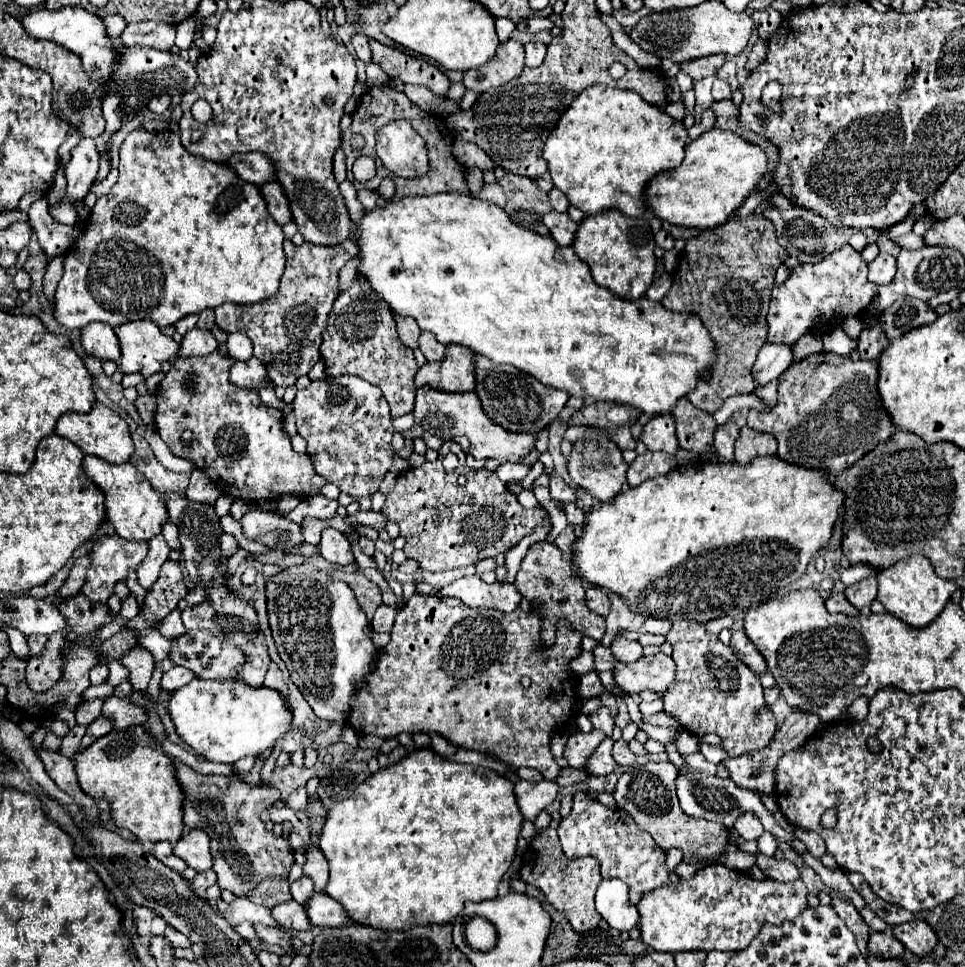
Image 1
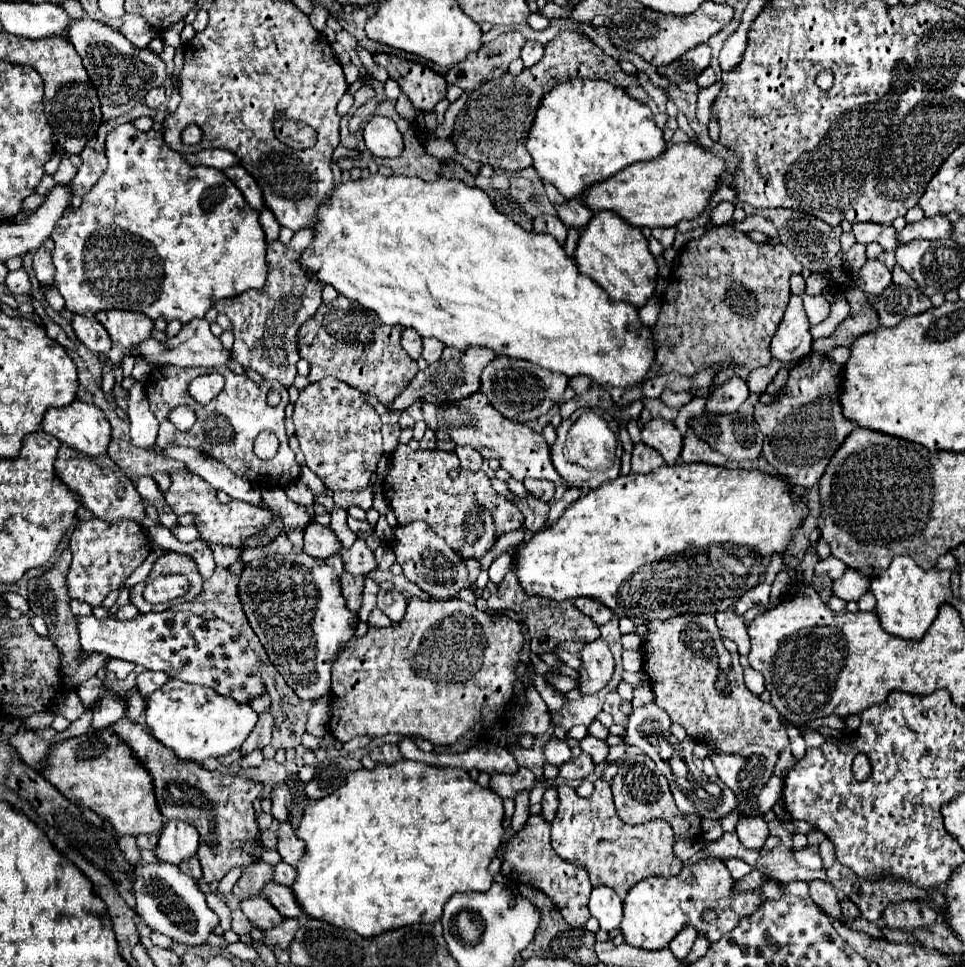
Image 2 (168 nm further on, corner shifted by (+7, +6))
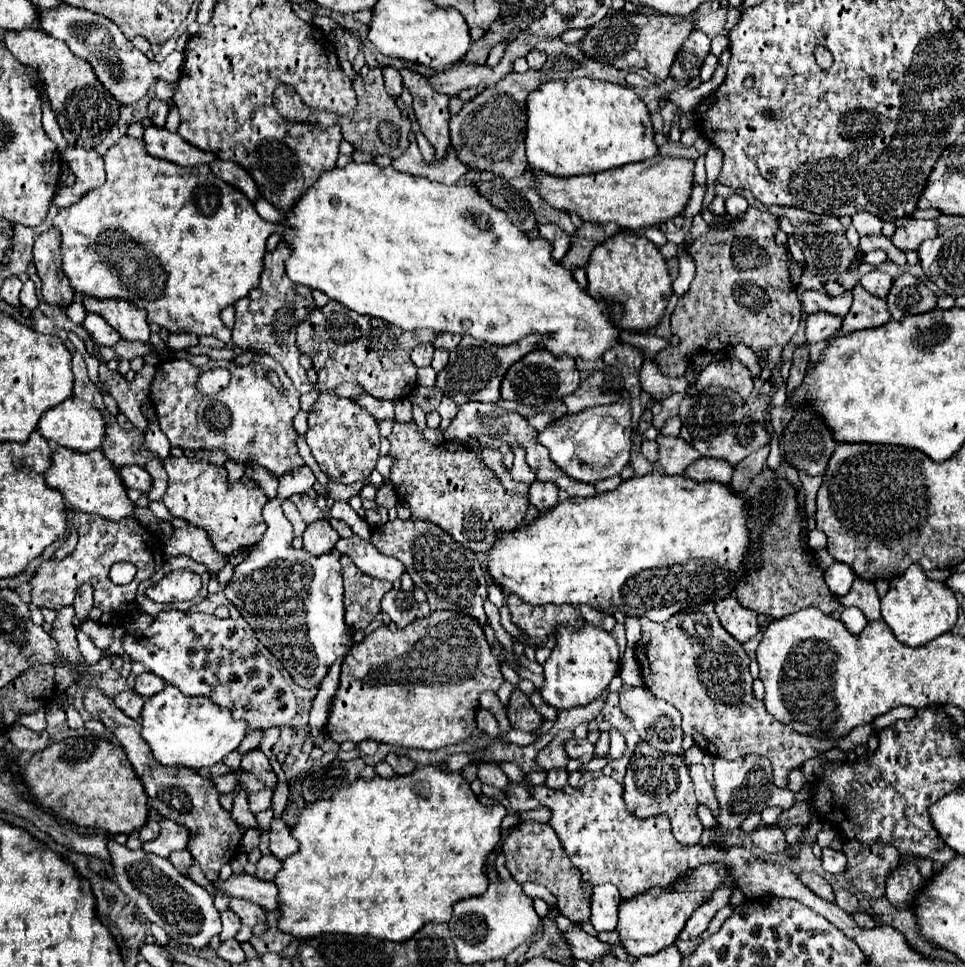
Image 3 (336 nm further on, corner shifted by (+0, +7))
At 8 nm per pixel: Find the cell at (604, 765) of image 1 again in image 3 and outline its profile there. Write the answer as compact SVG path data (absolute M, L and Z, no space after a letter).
M553 768L553 770L549 770L549 772L547 772L545 786L551 788L551 790L559 790L559 788L567 786L567 770L563 770L563 768Z

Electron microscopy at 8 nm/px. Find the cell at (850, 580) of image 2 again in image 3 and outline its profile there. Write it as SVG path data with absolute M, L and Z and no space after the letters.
M833 562L825 570L825 582L827 582L829 590L839 594L839 596L845 596L849 592L853 580L855 580L855 574L845 562Z

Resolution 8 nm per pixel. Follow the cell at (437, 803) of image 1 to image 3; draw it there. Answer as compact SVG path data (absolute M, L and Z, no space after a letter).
M419 766L413 776L395 776L391 780L375 776L373 780L355 780L347 788L337 790L329 800L319 800L313 804L307 804L303 812L297 818L295 828L291 830L293 838L299 842L299 852L283 860L281 872L275 876L275 884L279 888L279 924L277 928L283 934L291 934L293 938L299 940L309 940L319 934L353 934L353 936L373 936L377 940L393 940L393 942L405 942L409 940L419 928L423 928L427 922L449 922L453 904L471 896L481 896L485 892L489 878L487 878L487 856L489 852L497 846L499 842L499 826L501 820L505 818L507 810L505 806L483 806L477 796L471 792L469 782L459 774L459 772L447 772L439 770L437 766Z

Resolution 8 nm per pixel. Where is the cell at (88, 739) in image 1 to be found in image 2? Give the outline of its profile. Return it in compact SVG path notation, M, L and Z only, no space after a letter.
M104 693L92 707L92 729L106 729L124 717L124 703L112 693Z

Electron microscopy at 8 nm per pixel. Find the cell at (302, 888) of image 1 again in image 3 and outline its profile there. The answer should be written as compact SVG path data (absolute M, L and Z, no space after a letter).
M267 854L267 856L263 856L263 858L257 862L257 872L255 872L255 876L257 876L259 880L273 880L273 876L275 876L279 870L281 870L281 862L279 862L275 856Z

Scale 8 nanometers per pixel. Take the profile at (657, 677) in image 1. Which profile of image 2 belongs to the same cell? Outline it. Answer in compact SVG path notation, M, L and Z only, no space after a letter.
M602 638L588 643L582 649L582 669L580 669L580 679L578 687L584 695L592 695L600 691L610 677L614 675L614 657L606 647L606 642Z

